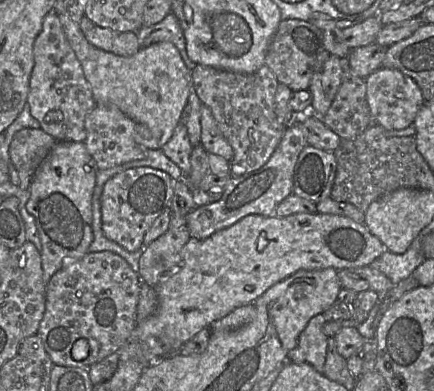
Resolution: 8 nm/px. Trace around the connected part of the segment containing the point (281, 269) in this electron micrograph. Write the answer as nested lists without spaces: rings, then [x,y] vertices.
[[[299,213],[286,217],[248,215],[206,239],[190,237],[180,251],[181,262],[176,272],[153,287],[158,296],[157,309],[136,324],[131,337],[123,345],[130,342],[142,346],[149,337],[156,337],[167,348],[169,355],[176,354],[196,333],[208,328],[235,308],[254,302],[267,289],[298,270],[363,267],[371,264],[386,250],[385,245],[369,232],[365,224],[357,223],[349,217],[321,213]]]

